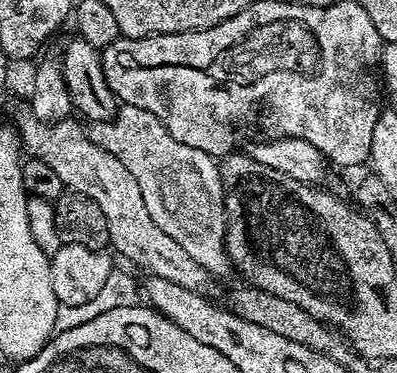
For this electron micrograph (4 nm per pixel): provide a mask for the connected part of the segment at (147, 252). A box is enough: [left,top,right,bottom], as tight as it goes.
[18,113,210,289]

